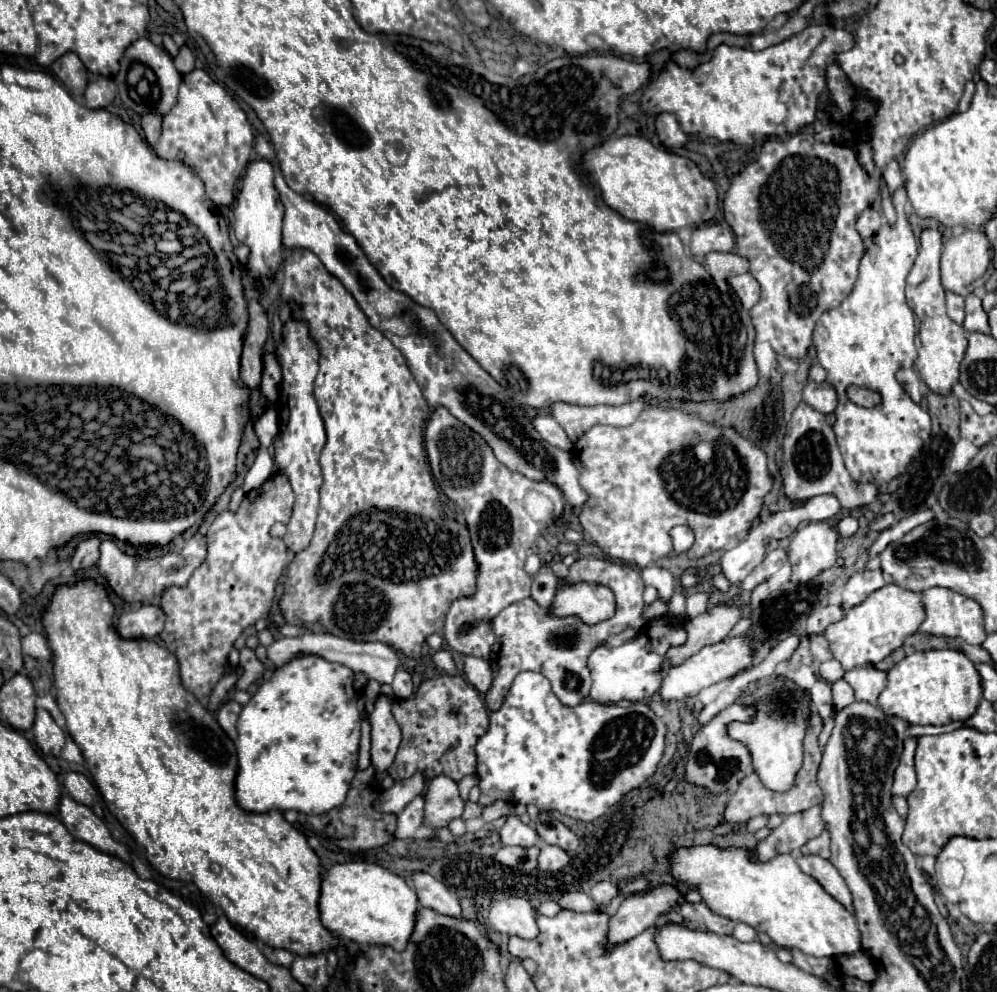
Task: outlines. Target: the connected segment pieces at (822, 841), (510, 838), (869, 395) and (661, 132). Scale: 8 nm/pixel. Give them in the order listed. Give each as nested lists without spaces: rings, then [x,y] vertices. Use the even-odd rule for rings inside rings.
[[[824,831],[816,839],[810,839],[800,851],[802,853],[816,853],[820,857],[830,857],[830,835],[828,835],[828,831]]]
[[[508,817],[506,825],[500,831],[504,845],[520,845],[520,847],[534,847],[540,843],[540,837],[532,825],[522,823],[518,817]]]
[[[848,387],[848,399],[864,405],[864,407],[872,407],[874,405],[874,391],[868,389],[860,389],[860,387]]]
[[[660,113],[656,117],[656,133],[666,147],[682,147],[688,141],[688,135],[680,129],[672,113]]]

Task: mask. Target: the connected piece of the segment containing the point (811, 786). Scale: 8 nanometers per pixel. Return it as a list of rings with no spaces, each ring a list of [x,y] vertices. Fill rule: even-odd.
[[[812,717],[810,721],[810,727],[808,727],[808,733],[806,733],[806,739],[804,739],[804,765],[802,769],[798,771],[798,777],[796,777],[796,783],[790,791],[786,793],[774,793],[770,789],[766,789],[758,775],[752,773],[748,777],[744,777],[744,781],[740,781],[740,787],[738,791],[730,797],[728,805],[726,805],[726,811],[724,811],[724,819],[728,823],[746,823],[748,819],[756,817],[756,815],[792,815],[792,813],[800,813],[800,811],[806,811],[814,805],[820,805],[822,803],[822,791],[816,783],[816,771],[818,771],[818,765],[820,765],[820,759],[822,759],[822,751],[818,747],[818,733],[822,729],[822,723],[818,717]]]

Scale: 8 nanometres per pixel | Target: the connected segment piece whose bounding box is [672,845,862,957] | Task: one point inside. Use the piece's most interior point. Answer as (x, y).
(776, 897)

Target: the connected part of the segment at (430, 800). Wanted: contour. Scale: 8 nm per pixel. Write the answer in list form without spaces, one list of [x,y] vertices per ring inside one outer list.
[[[434,777],[424,791],[424,825],[434,833],[462,815],[464,801],[458,795],[458,785],[450,777]]]

